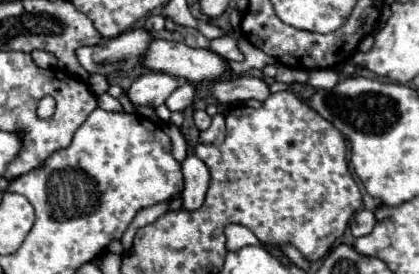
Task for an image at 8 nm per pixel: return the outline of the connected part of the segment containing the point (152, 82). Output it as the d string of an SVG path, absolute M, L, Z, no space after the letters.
M147 73L131 83L127 97L133 105L159 107L179 87L179 79L167 73Z

